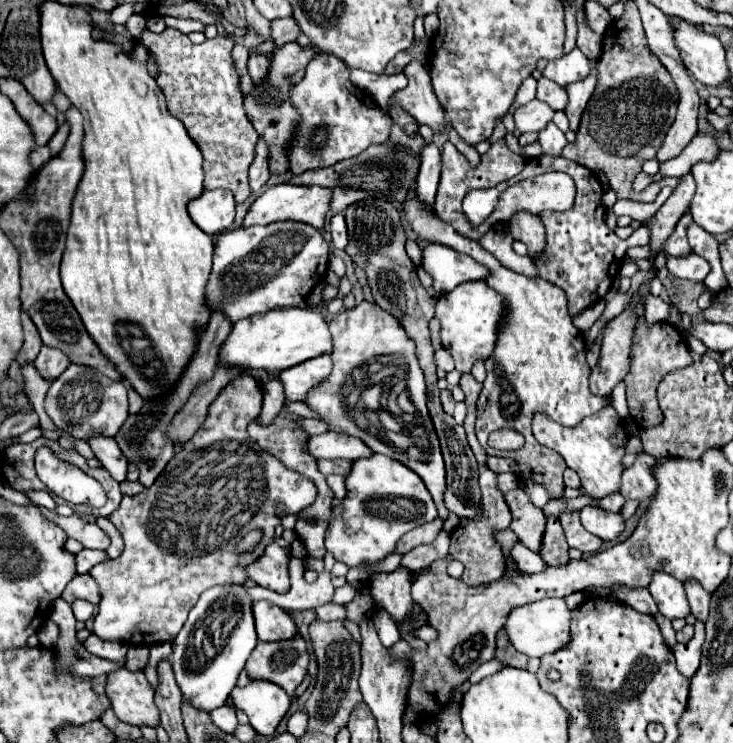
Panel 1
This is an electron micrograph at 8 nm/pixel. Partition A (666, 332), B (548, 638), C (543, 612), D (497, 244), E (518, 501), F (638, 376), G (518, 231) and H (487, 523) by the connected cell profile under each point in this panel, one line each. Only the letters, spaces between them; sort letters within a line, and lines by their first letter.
A F
B C
D
E
G
H

